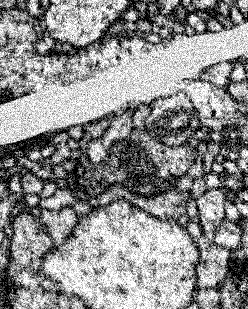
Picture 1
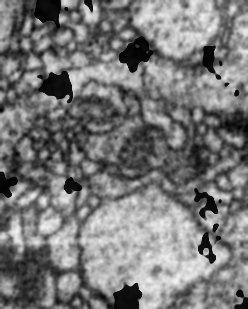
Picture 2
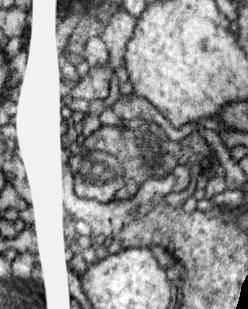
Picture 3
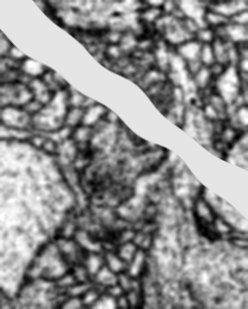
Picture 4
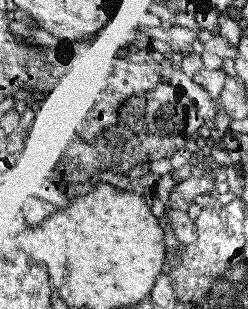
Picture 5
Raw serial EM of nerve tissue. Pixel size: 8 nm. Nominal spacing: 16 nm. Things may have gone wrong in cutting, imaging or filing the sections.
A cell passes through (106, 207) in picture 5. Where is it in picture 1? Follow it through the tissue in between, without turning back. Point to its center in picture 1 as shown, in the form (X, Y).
(136, 273)

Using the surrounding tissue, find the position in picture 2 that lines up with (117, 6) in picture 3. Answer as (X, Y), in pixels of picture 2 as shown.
(53, 271)

